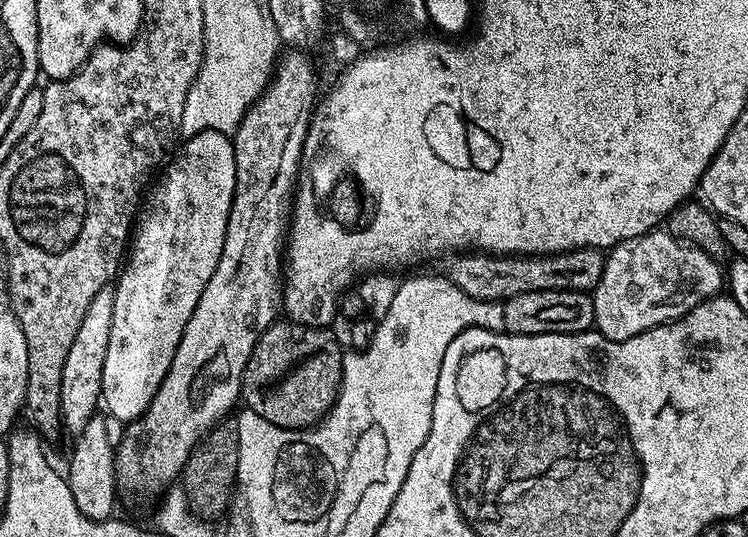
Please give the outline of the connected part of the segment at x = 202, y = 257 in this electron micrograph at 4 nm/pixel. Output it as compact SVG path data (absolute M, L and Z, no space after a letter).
M206 130L202 134L187 137L183 143L175 149L174 155L167 161L166 167L159 173L159 176L161 175L160 181L156 185L153 183L143 197L142 207L134 220L134 231L130 236L130 247L127 249L126 259L123 261L118 279L114 284L116 290L114 294L114 316L110 318L110 340L109 345L106 346L106 362L102 366L100 399L103 407L108 407L108 410L106 410L107 415L118 418L122 422L131 422L138 419L150 406L154 394L158 394L158 390L170 370L170 362L178 350L182 330L186 326L186 322L190 322L190 314L194 314L194 306L198 306L198 298L202 298L202 290L206 290L206 282L210 282L210 274L214 274L214 266L218 266L218 258L222 258L222 242L226 238L226 222L230 218L230 206L234 198L234 182L236 181L232 136L227 132Z

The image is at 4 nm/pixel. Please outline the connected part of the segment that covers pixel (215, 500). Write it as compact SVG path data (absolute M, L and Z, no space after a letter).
M222 422L216 425L196 444L181 472L180 487L187 498L189 509L200 519L215 520L214 518L227 508L230 486L238 472L240 459L242 459L240 439L233 423Z

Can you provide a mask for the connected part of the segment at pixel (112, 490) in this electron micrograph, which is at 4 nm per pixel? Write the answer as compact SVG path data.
M94 414L85 422L83 428L75 433L76 441L72 444L72 453L68 456L68 472L66 479L70 486L70 494L74 494L74 502L82 514L91 520L113 519L116 508L116 450L110 442L110 434L106 430L106 419L103 415Z

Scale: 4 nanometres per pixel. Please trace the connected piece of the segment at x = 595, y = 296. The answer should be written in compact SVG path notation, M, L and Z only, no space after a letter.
M653 230L638 238L615 244L605 255L602 278L596 291L591 293L596 319L595 331L608 340L625 340L634 338L634 334L642 334L646 330L656 328L659 324L670 324L673 320L682 318L704 300L721 295L726 276L716 264L719 263L708 252L671 236L666 230Z

